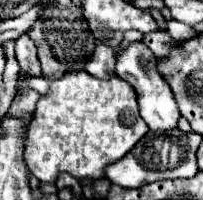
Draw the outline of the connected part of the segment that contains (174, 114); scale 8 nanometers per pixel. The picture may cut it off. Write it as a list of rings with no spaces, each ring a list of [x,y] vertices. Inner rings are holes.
[[[133,42],[127,50],[123,50],[117,58],[117,76],[123,78],[125,82],[129,82],[133,86],[133,90],[137,92],[137,102],[139,102],[139,112],[141,112],[141,118],[147,122],[149,130],[153,132],[165,132],[165,130],[171,130],[171,128],[177,128],[177,120],[181,118],[179,114],[179,108],[177,108],[177,102],[171,94],[171,88],[167,86],[167,82],[155,74],[155,56],[153,52],[143,46],[141,42]],[[139,60],[145,60],[147,62],[147,68],[143,68],[143,64]]]

